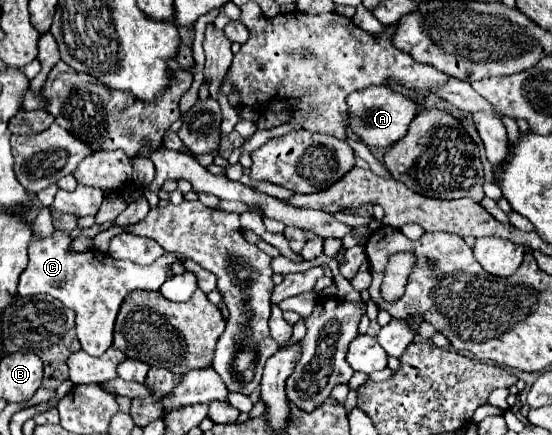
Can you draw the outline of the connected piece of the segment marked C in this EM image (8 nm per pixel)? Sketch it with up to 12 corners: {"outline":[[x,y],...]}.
{"outline":[[71,234],[29,242],[19,296],[75,310],[91,356],[113,344],[121,302],[159,290],[179,254],[151,266],[69,252]]}

